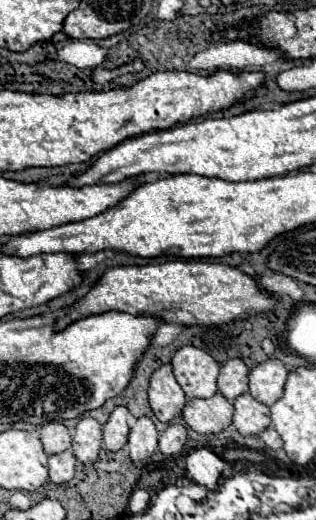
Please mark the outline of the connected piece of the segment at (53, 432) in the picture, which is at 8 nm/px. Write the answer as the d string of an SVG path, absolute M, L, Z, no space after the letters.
M50 421L40 429L40 441L44 445L44 451L48 455L62 453L64 449L70 449L72 435L60 421Z

